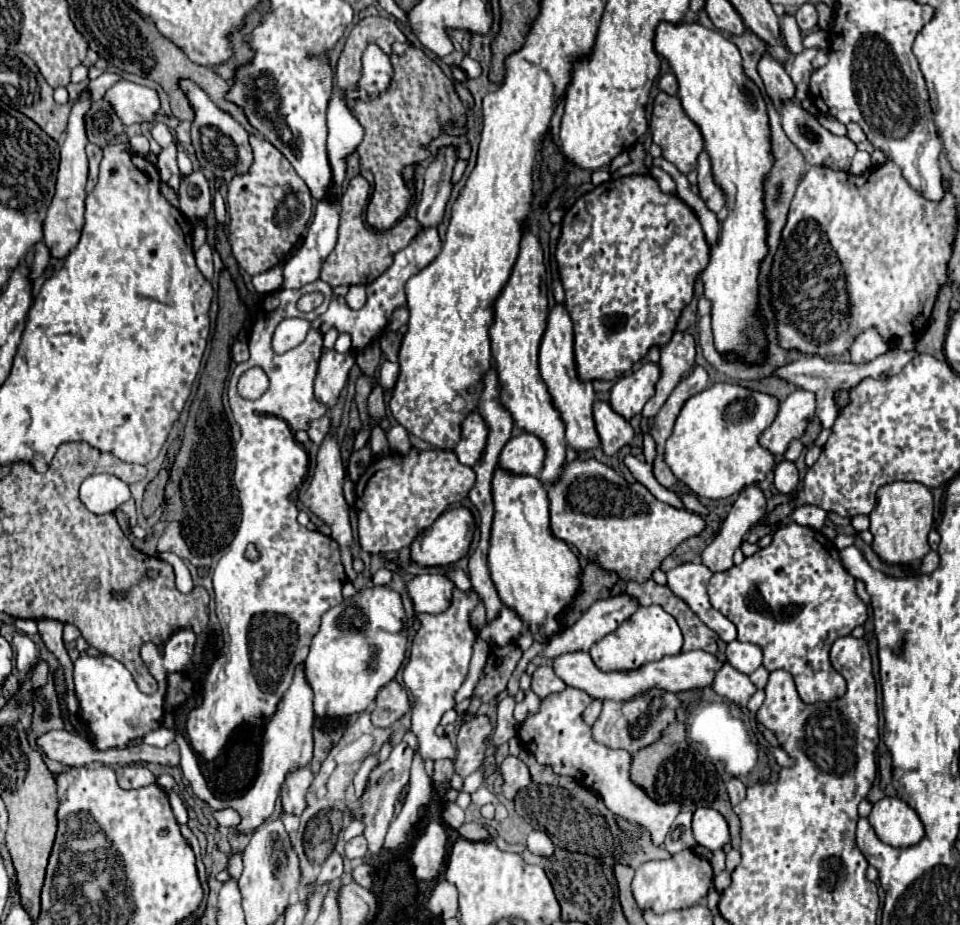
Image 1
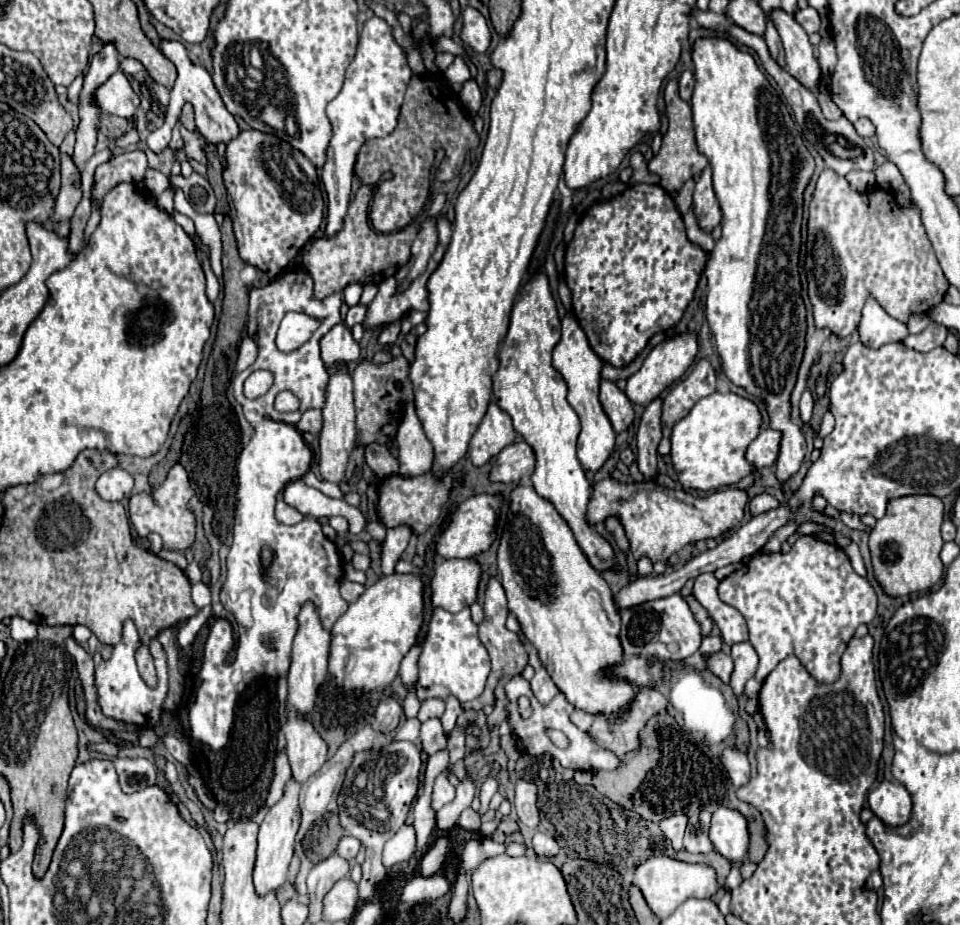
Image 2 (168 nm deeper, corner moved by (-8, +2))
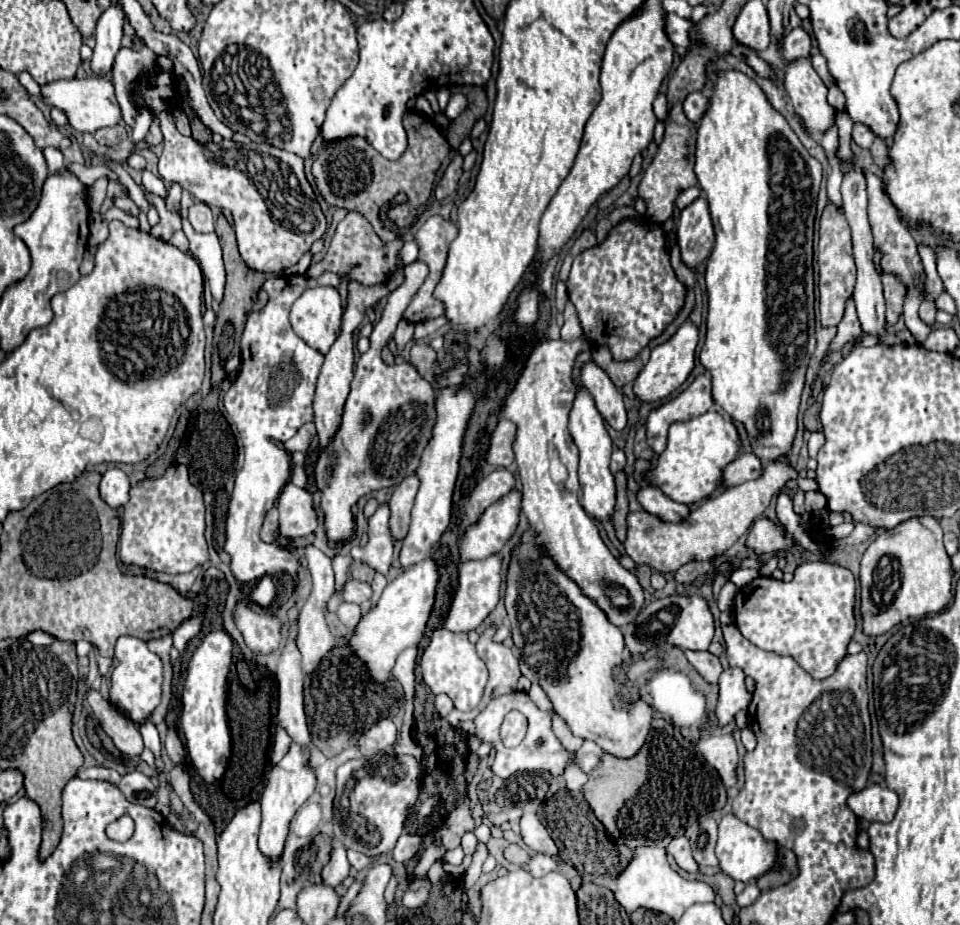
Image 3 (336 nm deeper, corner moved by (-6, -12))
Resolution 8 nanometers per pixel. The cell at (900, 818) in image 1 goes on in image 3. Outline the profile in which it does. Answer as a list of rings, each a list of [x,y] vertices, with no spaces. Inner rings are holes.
[[[871,783],[865,789],[851,793],[847,799],[849,809],[857,817],[867,821],[881,821],[881,823],[887,823],[889,819],[893,819],[897,811],[897,803],[899,803],[897,793],[877,783]]]

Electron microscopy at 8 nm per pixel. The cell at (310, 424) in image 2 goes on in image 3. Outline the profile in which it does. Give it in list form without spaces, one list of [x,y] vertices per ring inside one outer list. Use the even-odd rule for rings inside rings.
[[[305,423],[289,441],[285,441],[283,443],[283,447],[289,451],[289,453],[293,453],[293,451],[307,451],[307,447],[311,445],[311,441],[313,441],[313,437],[315,437],[315,423]]]

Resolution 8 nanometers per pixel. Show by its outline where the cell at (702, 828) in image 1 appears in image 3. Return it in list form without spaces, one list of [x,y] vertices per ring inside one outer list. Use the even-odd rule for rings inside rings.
[[[725,813],[719,821],[719,841],[717,841],[717,857],[719,865],[725,875],[729,875],[733,881],[755,881],[761,875],[775,869],[775,863],[779,859],[777,845],[773,841],[767,841],[757,829],[743,823],[735,813]]]

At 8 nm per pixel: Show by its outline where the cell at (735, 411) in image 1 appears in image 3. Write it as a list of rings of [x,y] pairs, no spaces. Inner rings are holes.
[[[707,411],[689,421],[677,421],[669,427],[665,451],[657,457],[651,471],[643,475],[649,485],[661,489],[677,503],[695,503],[707,499],[721,485],[721,471],[739,455],[739,437],[735,425],[717,411]]]

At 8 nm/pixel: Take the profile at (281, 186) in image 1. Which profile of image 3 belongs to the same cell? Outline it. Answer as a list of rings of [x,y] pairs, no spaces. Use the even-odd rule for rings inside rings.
[[[161,115],[165,149],[159,157],[163,181],[179,183],[197,201],[233,211],[239,253],[249,265],[263,273],[281,273],[295,265],[311,245],[327,231],[325,215],[313,201],[313,187],[305,179],[303,159],[267,143],[235,143],[223,139],[221,145],[209,141],[201,145],[193,137],[179,135],[173,115]]]

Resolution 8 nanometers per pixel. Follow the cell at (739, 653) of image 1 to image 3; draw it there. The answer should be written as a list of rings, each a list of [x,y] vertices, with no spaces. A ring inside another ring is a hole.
[[[729,667],[719,677],[719,697],[715,705],[715,717],[717,725],[725,727],[729,721],[733,721],[735,713],[741,709],[747,709],[751,701],[751,693],[745,689],[745,673],[739,667]]]

